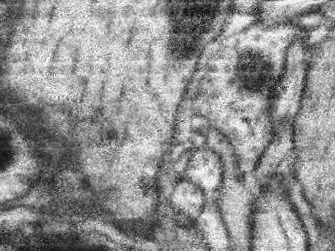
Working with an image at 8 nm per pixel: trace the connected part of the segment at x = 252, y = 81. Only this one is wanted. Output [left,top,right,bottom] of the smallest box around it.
[192,21,309,195]

